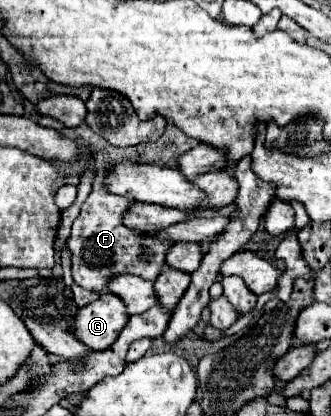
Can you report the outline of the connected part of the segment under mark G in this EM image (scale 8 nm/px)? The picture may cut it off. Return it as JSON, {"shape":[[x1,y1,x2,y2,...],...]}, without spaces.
{"shape":[[102,293,102,297,74,315,72,333,80,343,92,351,104,351,110,347,128,321,126,307,112,293]]}

